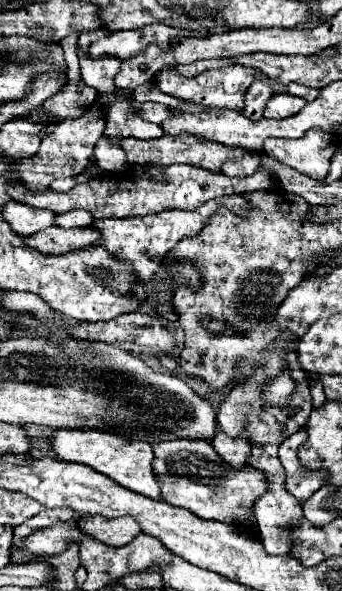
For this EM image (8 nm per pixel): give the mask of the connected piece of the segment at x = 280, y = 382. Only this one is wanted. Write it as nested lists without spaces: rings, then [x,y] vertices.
[[[285,369],[283,375],[275,377],[275,379],[269,383],[269,387],[265,389],[263,399],[265,399],[269,405],[277,405],[277,407],[287,407],[287,405],[289,405],[291,393],[293,393],[293,389],[295,389],[295,383],[293,383],[293,379],[291,379],[289,373],[291,373],[291,371]]]

